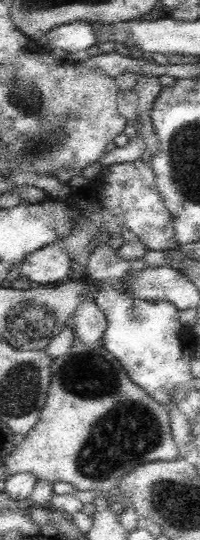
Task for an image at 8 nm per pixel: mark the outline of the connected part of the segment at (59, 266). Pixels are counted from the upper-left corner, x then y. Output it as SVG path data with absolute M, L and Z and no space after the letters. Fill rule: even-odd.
M59 242L50 243L28 255L21 263L21 274L39 285L60 283L70 276L70 253Z

